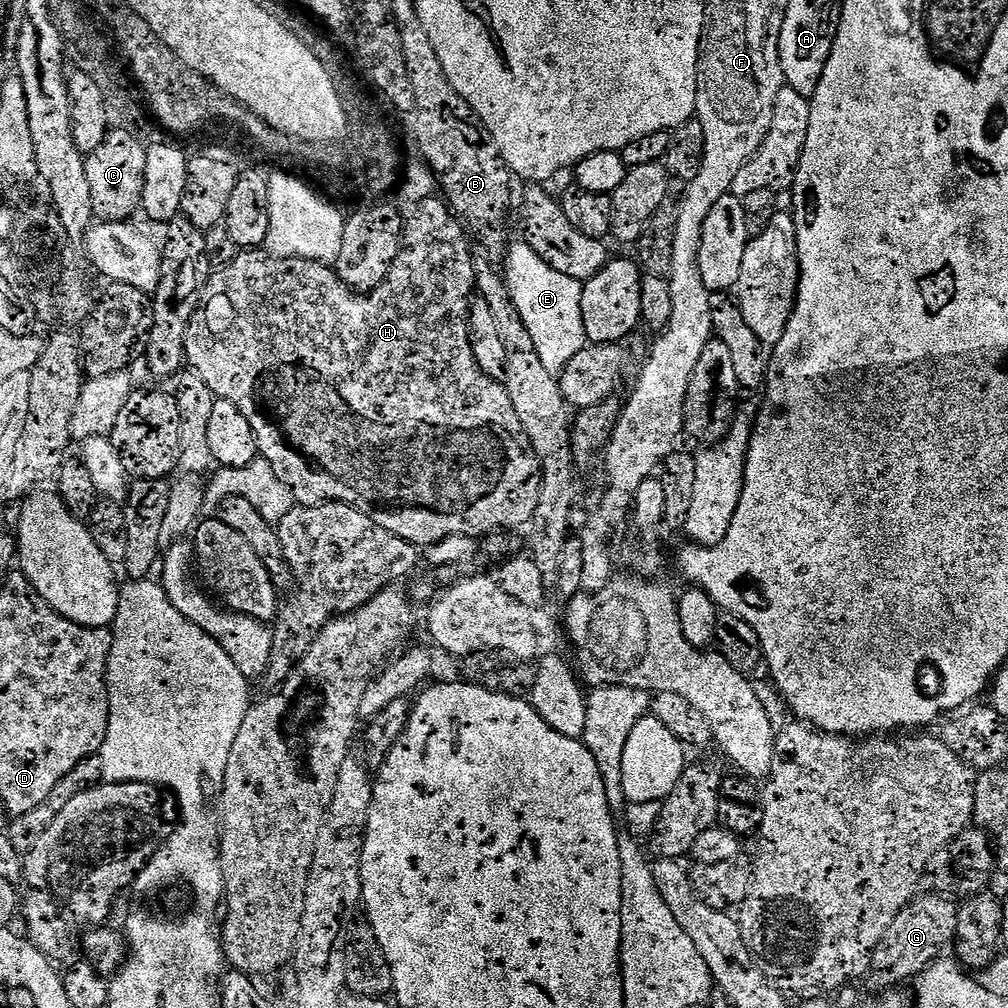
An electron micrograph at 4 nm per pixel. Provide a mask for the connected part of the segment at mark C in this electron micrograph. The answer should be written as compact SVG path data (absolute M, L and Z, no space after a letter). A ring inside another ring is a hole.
M109 131L95 150L87 153L84 161L86 178L89 179L93 217L101 223L125 223L136 213L137 208L124 208L124 200L136 200L143 205L144 182L146 172L147 147L141 145L128 131ZM108 200L108 204L100 204ZM116 208L124 208L123 216L112 216Z

